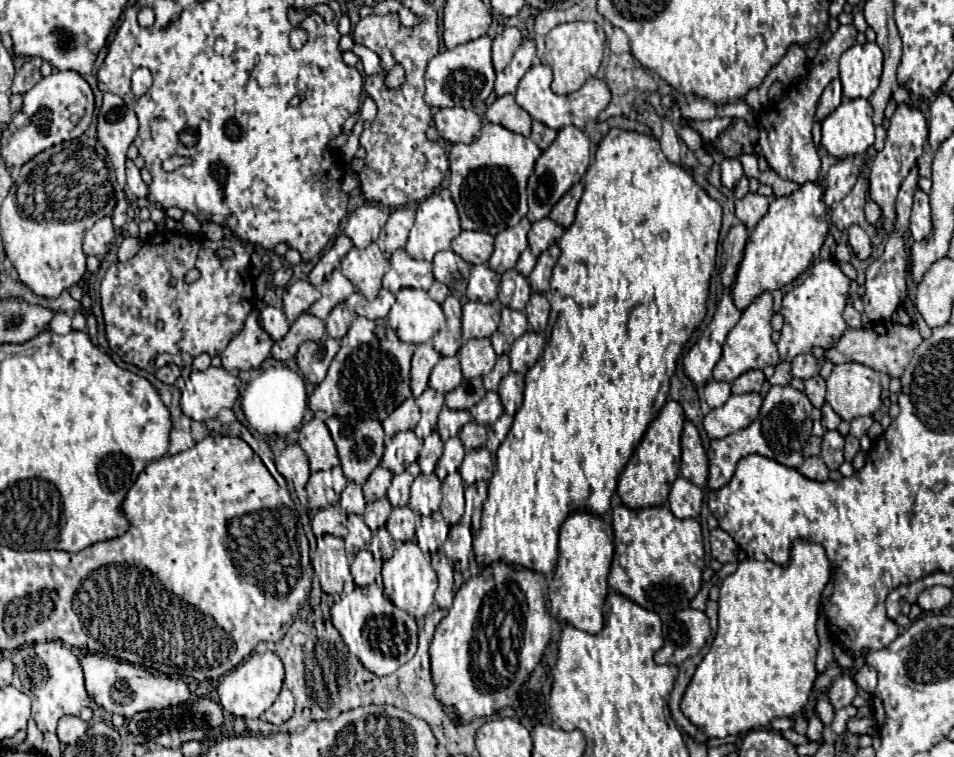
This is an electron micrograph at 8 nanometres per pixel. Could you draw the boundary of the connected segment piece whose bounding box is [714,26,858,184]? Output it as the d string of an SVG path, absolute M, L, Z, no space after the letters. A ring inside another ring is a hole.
M840 26L838 32L832 34L830 42L820 46L816 58L812 60L814 66L810 68L810 76L804 78L802 82L790 86L788 96L784 100L780 100L774 110L766 110L764 114L760 114L754 128L750 128L744 120L736 120L714 142L720 148L720 152L724 156L730 156L730 158L734 158L736 154L742 154L742 152L756 154L756 156L766 156L770 168L774 172L778 172L780 178L792 180L796 184L814 182L818 178L818 174L820 174L820 156L816 152L816 146L812 142L812 132L810 132L812 124L814 124L816 106L818 106L818 100L820 100L824 88L836 78L840 56L850 46L854 46L856 34L858 32L856 32L854 26Z

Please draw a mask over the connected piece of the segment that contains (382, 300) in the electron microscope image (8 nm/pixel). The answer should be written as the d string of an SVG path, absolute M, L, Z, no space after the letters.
M386 288L380 290L380 294L374 298L374 300L366 300L362 294L354 292L348 300L346 300L348 308L354 310L358 316L364 316L364 318L370 318L370 320L376 320L376 318L386 318L392 304L394 304L394 294Z

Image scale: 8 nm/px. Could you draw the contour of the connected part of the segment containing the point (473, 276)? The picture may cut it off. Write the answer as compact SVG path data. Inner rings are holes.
M476 264L470 270L466 296L478 302L492 302L498 298L500 274L496 274L488 264Z

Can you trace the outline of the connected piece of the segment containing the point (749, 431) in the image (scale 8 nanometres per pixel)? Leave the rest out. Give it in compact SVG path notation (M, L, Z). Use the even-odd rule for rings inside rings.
M772 386L768 396L762 402L760 416L744 430L730 434L722 440L712 440L710 442L710 478L708 478L708 488L720 490L726 486L734 472L736 464L748 456L748 454L760 454L764 458L776 460L778 464L784 464L788 468L800 468L804 462L802 450L812 434L812 420L808 416L808 406L804 406L804 392L794 390L792 386Z

